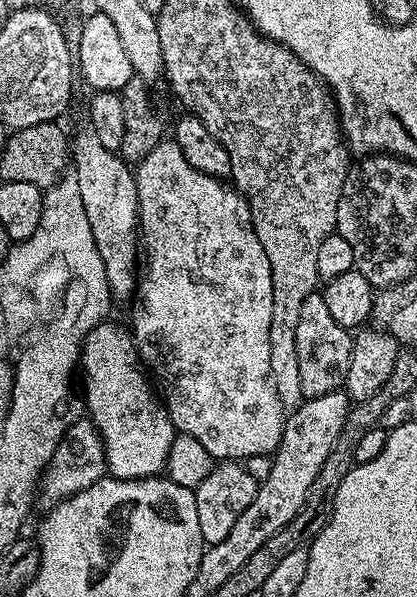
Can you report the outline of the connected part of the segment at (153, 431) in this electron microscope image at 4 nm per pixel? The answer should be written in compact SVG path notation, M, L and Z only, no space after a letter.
M108 321L95 325L81 345L79 371L85 374L83 407L102 437L108 474L114 479L160 476L166 470L175 428L137 353L130 328Z

